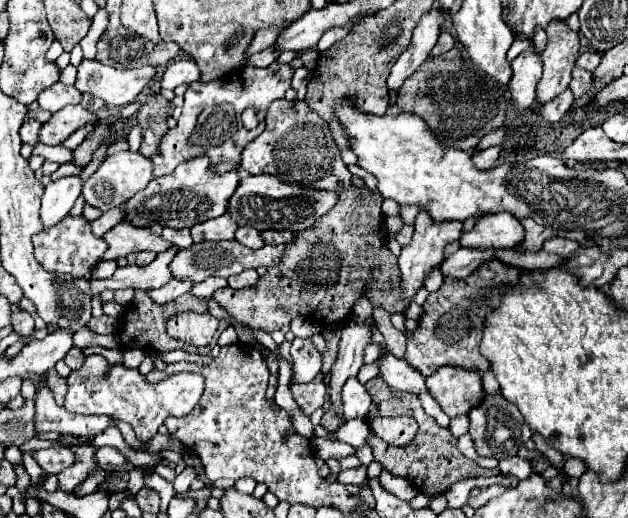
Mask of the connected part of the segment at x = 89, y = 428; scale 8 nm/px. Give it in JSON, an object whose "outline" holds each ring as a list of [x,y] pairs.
{"outline":[[[46,385],[36,395],[36,431],[40,431],[40,433],[56,431],[56,433],[72,435],[72,437],[94,437],[100,431],[112,427],[114,421],[116,419],[108,417],[108,415],[76,415],[76,413],[68,413],[64,407],[58,407],[54,403],[54,395],[48,391]]]}

